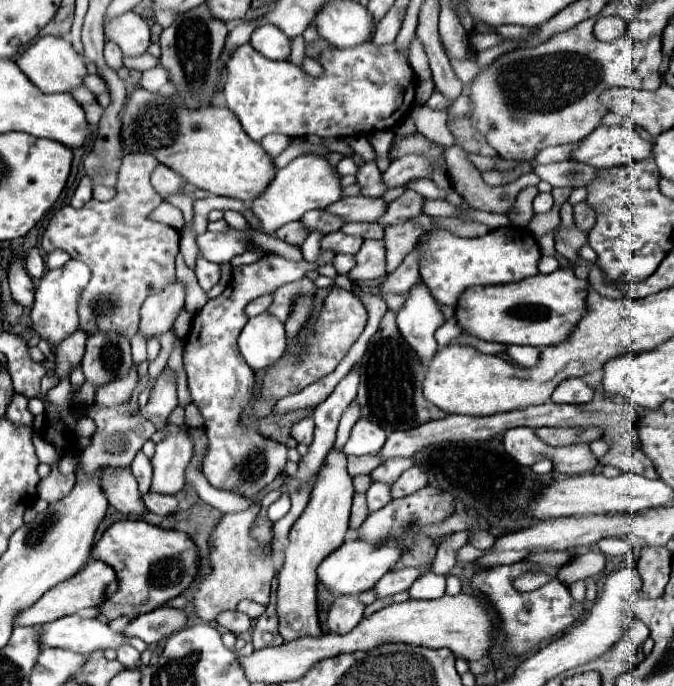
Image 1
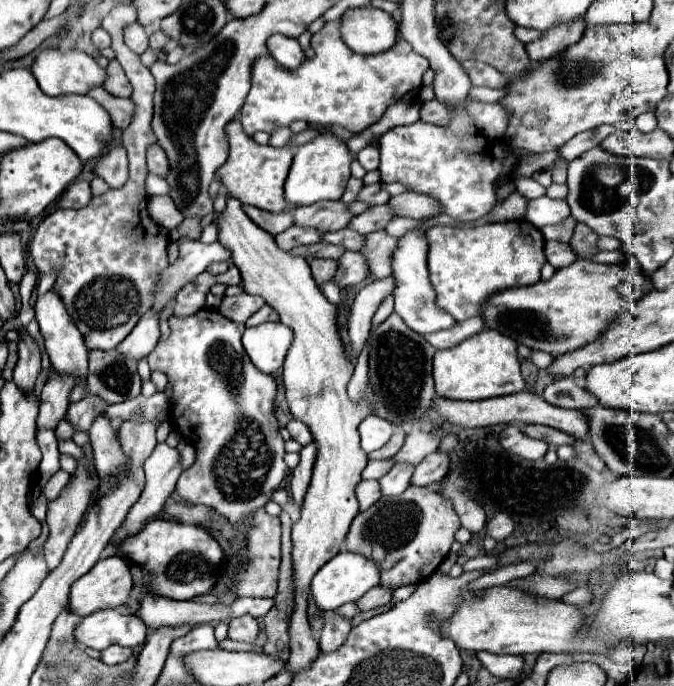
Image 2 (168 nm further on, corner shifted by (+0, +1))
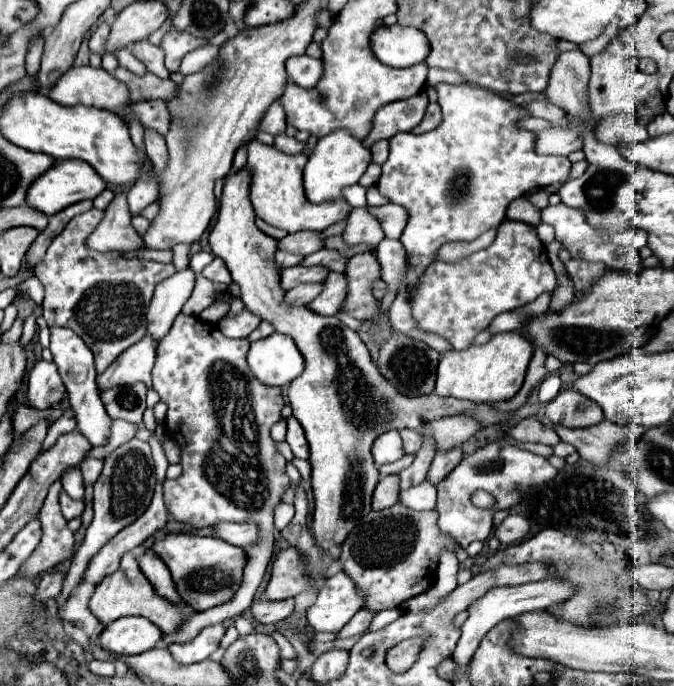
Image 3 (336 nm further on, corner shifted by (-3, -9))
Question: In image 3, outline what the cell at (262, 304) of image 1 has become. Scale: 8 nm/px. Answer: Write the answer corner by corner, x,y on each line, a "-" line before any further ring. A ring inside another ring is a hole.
242,310
234,318
222,318
218,322
218,328
226,338
248,338
250,332
258,328
258,324
260,324
260,318
256,314

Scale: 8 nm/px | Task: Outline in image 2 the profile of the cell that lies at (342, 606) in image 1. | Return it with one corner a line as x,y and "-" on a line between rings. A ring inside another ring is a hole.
333,612
331,618
325,622
321,634
319,634
319,648
323,652
331,652
333,648
339,648
341,642
345,642
351,628
353,628
351,618
345,618
345,616

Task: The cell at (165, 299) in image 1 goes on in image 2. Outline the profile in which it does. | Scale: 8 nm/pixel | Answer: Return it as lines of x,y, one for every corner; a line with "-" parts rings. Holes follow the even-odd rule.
151,308
145,312
145,316
141,316
131,336
117,346
117,352
123,352
125,356
139,360
149,356
149,352
157,346
157,342
159,342
159,312

